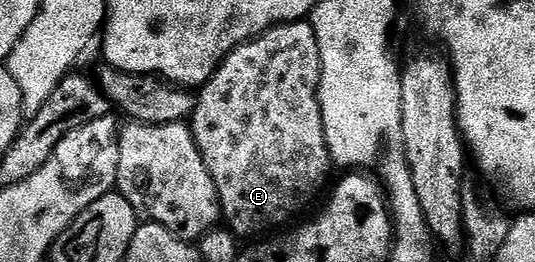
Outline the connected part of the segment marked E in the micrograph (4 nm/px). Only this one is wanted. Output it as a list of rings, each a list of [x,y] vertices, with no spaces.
[[[296,20],[292,24],[279,26],[267,32],[265,36],[251,43],[244,44],[242,47],[237,48],[235,52],[231,52],[226,57],[225,62],[218,67],[214,77],[210,79],[210,83],[205,85],[203,92],[206,93],[203,96],[199,95],[197,97],[194,115],[190,117],[188,127],[190,133],[194,135],[194,141],[200,150],[200,154],[204,158],[204,166],[208,166],[208,174],[212,174],[212,182],[218,191],[218,200],[222,203],[222,220],[225,227],[233,232],[239,241],[246,242],[246,240],[252,239],[253,236],[266,238],[271,234],[278,234],[283,230],[289,229],[295,223],[293,220],[297,216],[304,215],[313,206],[314,199],[321,194],[322,187],[325,186],[326,179],[330,176],[330,168],[332,169],[328,142],[324,134],[324,118],[322,117],[320,98],[318,97],[321,77],[320,46],[314,33],[314,25],[306,20]]]

